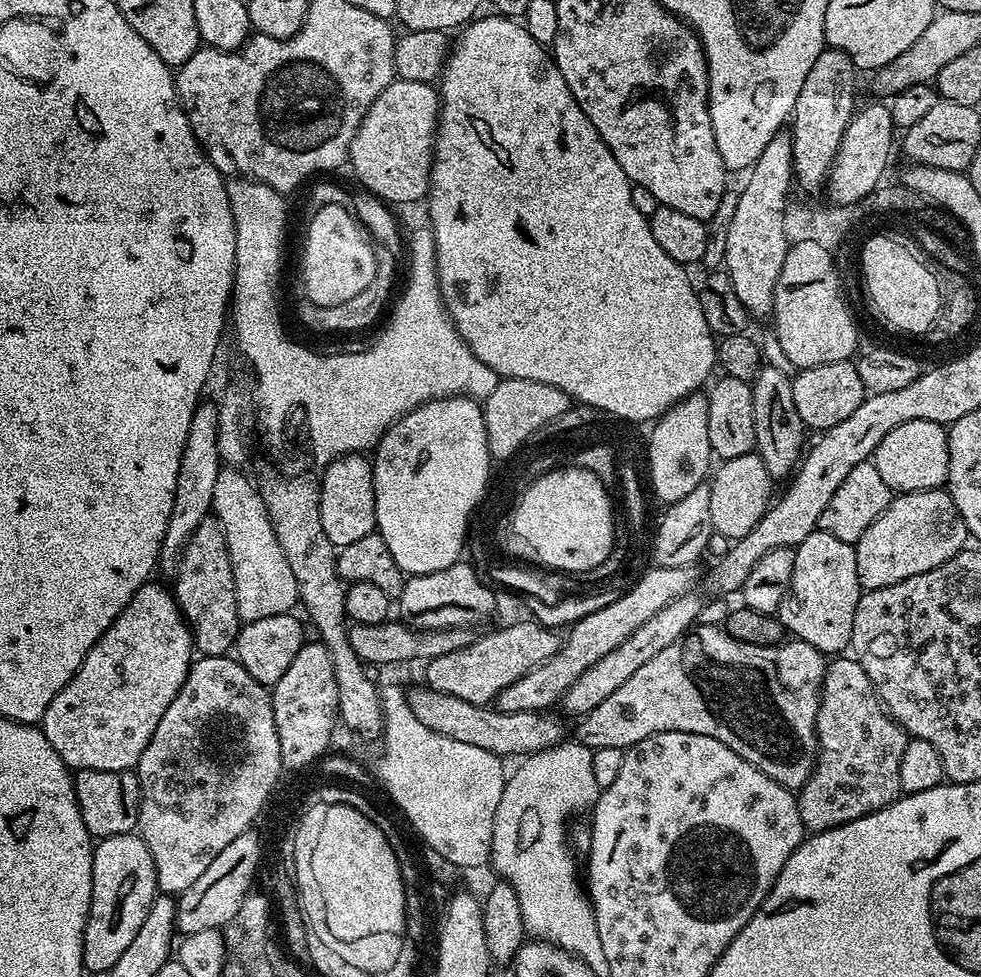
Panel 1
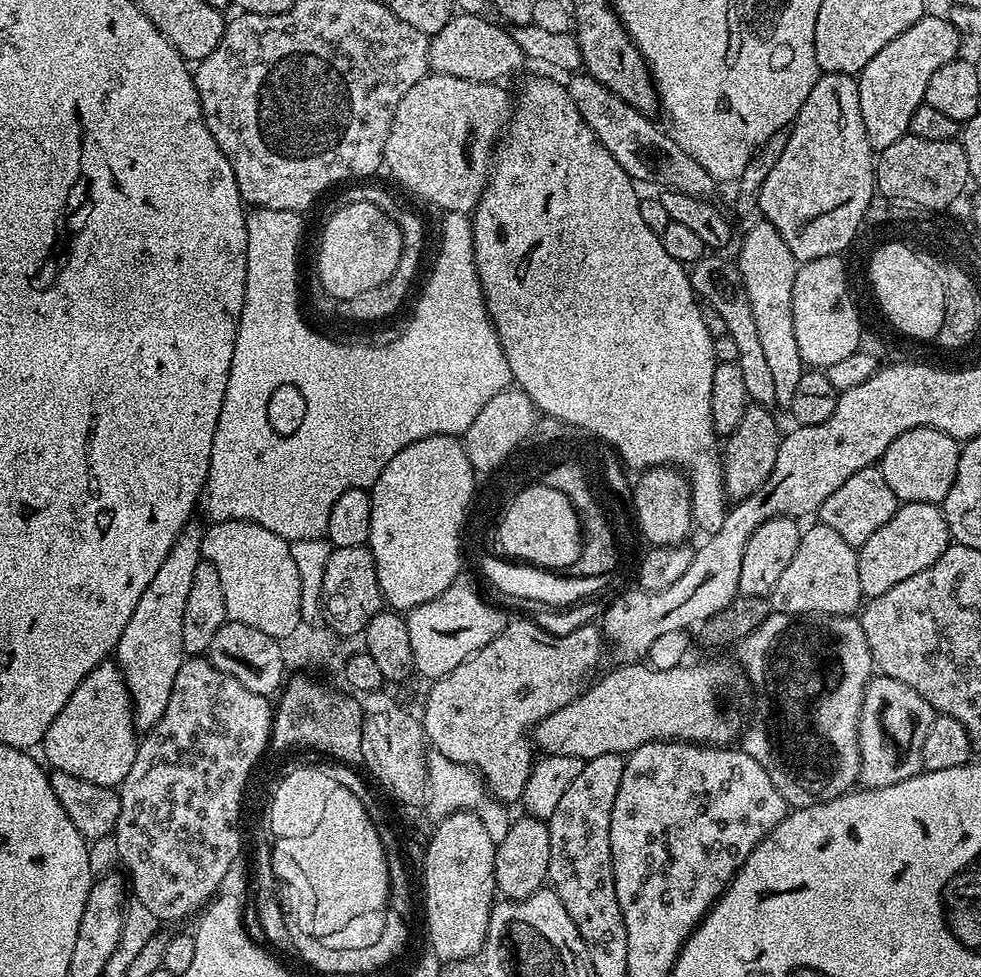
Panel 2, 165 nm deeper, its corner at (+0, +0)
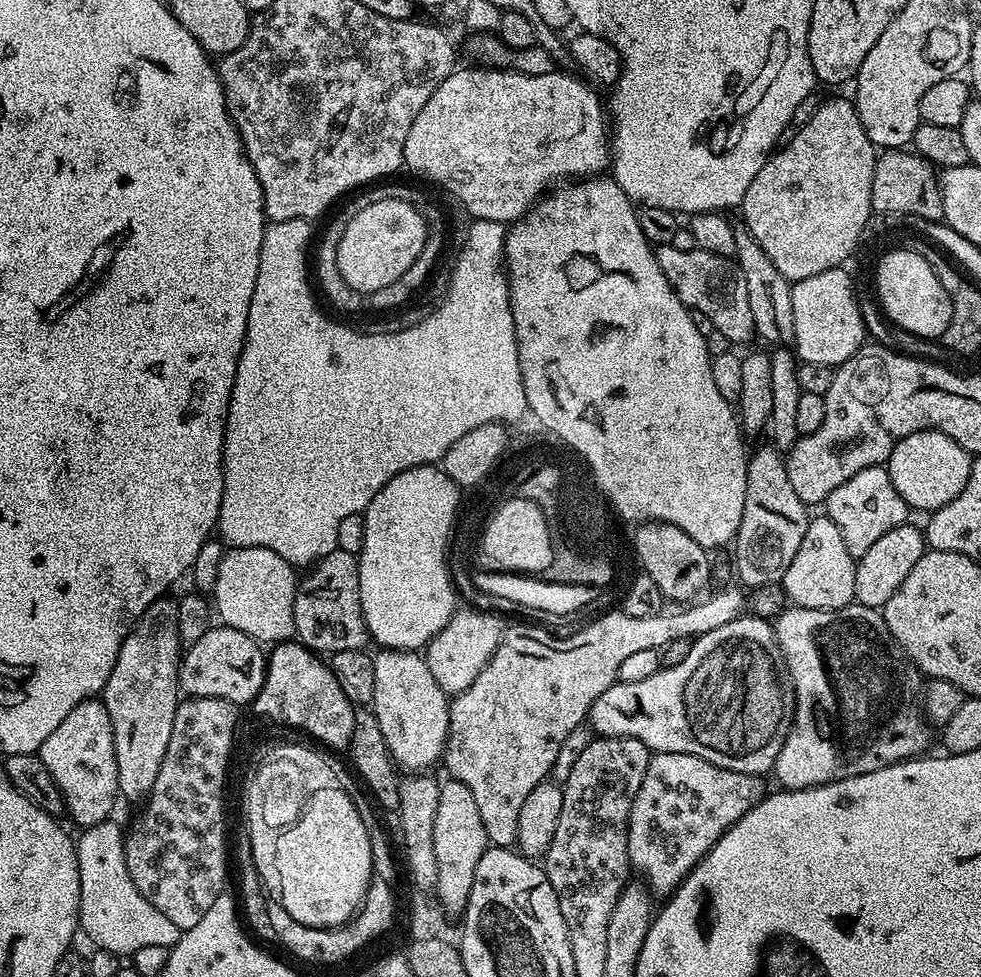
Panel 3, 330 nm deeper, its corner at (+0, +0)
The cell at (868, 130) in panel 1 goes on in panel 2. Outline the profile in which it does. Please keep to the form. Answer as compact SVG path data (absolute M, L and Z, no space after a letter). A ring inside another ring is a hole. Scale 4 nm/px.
M925 14L918 22L914 22L914 26L910 26L910 30L902 30L902 34L894 38L894 42L886 42L886 46L882 46L882 50L878 50L878 54L874 54L870 62L866 62L866 66L858 74L858 83L862 118L866 122L866 134L873 149L894 146L898 138L909 135L910 118L914 115L914 110L918 110L918 106L924 103L926 86L934 70L938 70L938 66L946 66L946 62L955 60L961 55L960 43L962 43L960 32L948 19L943 15Z

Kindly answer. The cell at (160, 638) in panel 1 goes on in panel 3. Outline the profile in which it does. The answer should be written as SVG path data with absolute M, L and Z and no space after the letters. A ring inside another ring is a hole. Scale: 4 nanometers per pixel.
M89 698L74 706L74 710L62 718L54 734L42 742L38 755L64 797L67 815L72 815L73 822L80 824L81 829L94 826L113 815L112 807L120 796L118 762L114 758L110 714L106 714L103 699Z

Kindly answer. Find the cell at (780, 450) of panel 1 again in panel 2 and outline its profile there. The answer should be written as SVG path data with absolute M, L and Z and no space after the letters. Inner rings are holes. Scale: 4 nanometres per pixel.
M706 254L697 264L691 265L690 275L692 288L703 307L714 309L722 317L722 322L726 322L728 335L734 338L734 343L738 346L735 364L742 370L749 401L765 406L775 405L774 377L758 339L758 329L754 323L754 314L750 311L750 298L746 298L746 286L742 282L740 269L731 259L727 260L724 254Z

